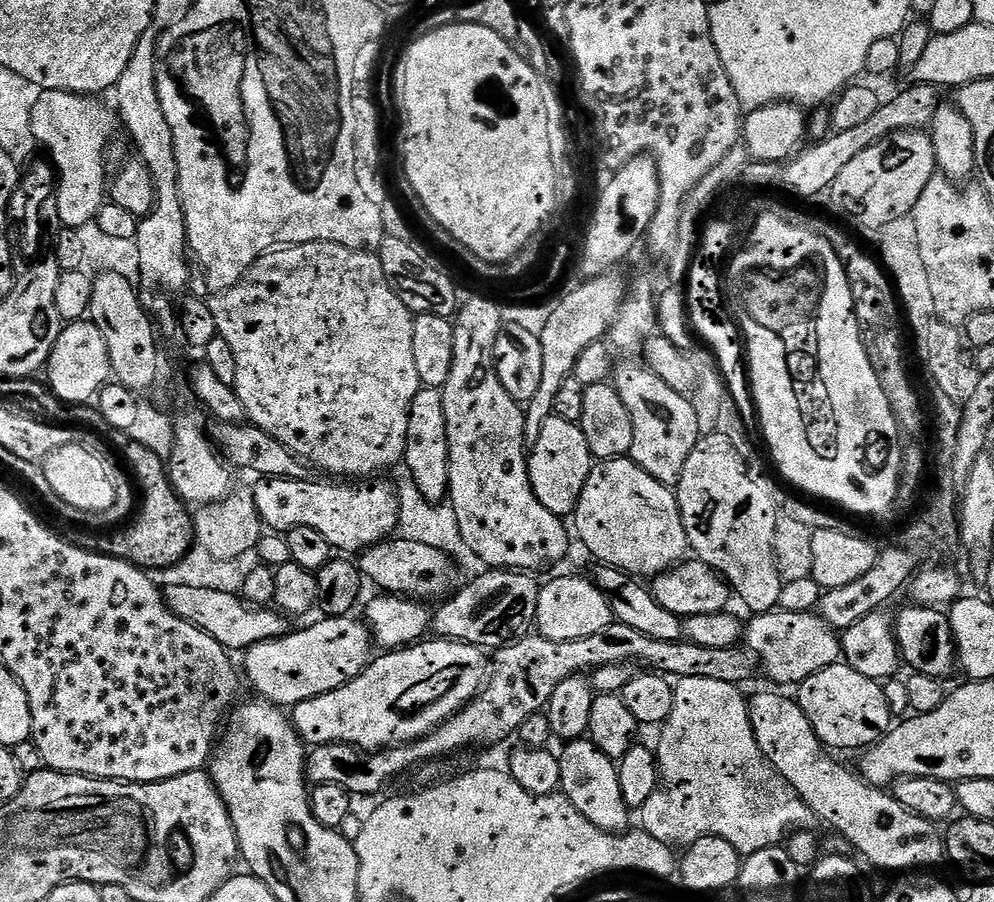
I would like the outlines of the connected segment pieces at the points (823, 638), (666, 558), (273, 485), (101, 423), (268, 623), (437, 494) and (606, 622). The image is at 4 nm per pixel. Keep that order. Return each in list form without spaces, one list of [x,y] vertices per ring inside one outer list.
[[[773,610],[753,615],[750,620],[746,624],[746,647],[756,656],[762,672],[776,683],[773,685],[799,686],[806,678],[818,674],[818,670],[826,670],[841,659],[842,640],[837,629],[816,612]]]
[[[630,458],[593,463],[590,478],[586,478],[586,486],[582,490],[582,498],[578,498],[575,520],[576,532],[585,550],[594,559],[600,560],[596,562],[627,572],[633,578],[658,577],[669,568],[677,567],[690,552],[675,491],[669,485],[650,478],[650,474],[646,474],[646,470],[642,470]]]
[[[260,478],[255,481],[256,488],[251,489],[256,499],[256,509],[260,515],[260,523],[265,529],[273,528],[280,534],[287,534],[292,528],[310,526],[310,530],[318,530],[326,542],[337,553],[363,554],[376,544],[382,544],[399,529],[400,526],[400,498],[397,489],[391,484],[368,484],[372,482],[332,482],[336,484],[319,484],[315,478],[306,480],[291,480],[278,478],[270,480]]]
[[[36,378],[9,379],[8,392],[12,396],[20,395],[33,400],[45,412],[43,415],[49,421],[65,426],[79,426],[90,432],[103,434],[107,443],[118,453],[119,459],[130,469],[138,492],[140,488],[141,494],[144,495],[140,500],[140,513],[137,516],[135,513],[130,522],[111,534],[97,535],[100,536],[97,540],[83,541],[82,546],[88,552],[97,552],[99,556],[113,556],[130,562],[135,568],[145,570],[153,570],[152,568],[163,570],[178,563],[196,544],[196,521],[189,505],[176,493],[176,487],[172,485],[166,460],[136,442],[127,432],[110,426],[110,422],[102,418],[99,407],[87,404],[64,404],[52,393],[51,388],[41,381],[40,385],[38,381]]]
[[[168,586],[163,589],[163,593],[166,606],[171,612],[198,626],[198,630],[210,634],[210,638],[229,650],[247,650],[267,640],[275,640],[285,635],[290,628],[289,621],[279,611],[268,606],[253,606],[237,593],[219,593],[218,590],[191,589],[185,586]]]
[[[421,387],[420,392],[414,398],[410,406],[410,426],[402,464],[403,467],[408,467],[407,475],[413,484],[418,486],[426,502],[440,506],[449,499],[450,470],[448,469],[446,406],[441,389]]]
[[[560,576],[557,580],[550,581],[548,585],[545,583],[541,587],[536,607],[535,627],[539,635],[545,636],[547,640],[570,642],[578,638],[590,638],[590,634],[602,634],[602,630],[606,630],[606,626],[610,626],[613,622],[610,602],[602,594],[600,587],[591,579],[583,580],[580,576]]]

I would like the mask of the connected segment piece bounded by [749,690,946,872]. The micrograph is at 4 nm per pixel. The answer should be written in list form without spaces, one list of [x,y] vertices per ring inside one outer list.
[[[772,690],[776,692],[760,692],[756,696],[752,696],[749,701],[749,712],[751,714],[751,725],[754,726],[754,734],[755,738],[758,739],[758,746],[762,750],[762,754],[765,759],[772,764],[772,768],[774,771],[781,775],[782,778],[786,780],[787,783],[790,784],[798,792],[801,796],[802,802],[806,804],[806,806],[810,807],[814,810],[814,814],[820,818],[825,825],[829,828],[832,827],[831,830],[835,835],[844,836],[848,841],[851,842],[853,849],[858,853],[861,852],[862,855],[865,856],[866,859],[869,860],[870,863],[873,864],[876,868],[885,868],[888,872],[908,872],[911,868],[928,868],[931,864],[936,864],[941,859],[942,861],[945,859],[946,853],[944,851],[944,837],[942,835],[941,829],[939,828],[933,821],[927,820],[926,818],[922,818],[918,814],[914,814],[910,810],[906,810],[906,806],[902,806],[902,802],[898,802],[895,798],[895,795],[891,791],[885,790],[883,787],[877,786],[875,784],[869,784],[867,780],[864,779],[863,776],[857,774],[855,771],[852,772],[847,768],[844,764],[839,764],[838,761],[835,760],[833,753],[829,751],[829,749],[822,743],[820,739],[814,734],[814,726],[810,726],[810,718],[806,718],[806,714],[802,710],[802,706],[792,697],[792,700],[788,696],[783,696],[783,691],[780,690]]]

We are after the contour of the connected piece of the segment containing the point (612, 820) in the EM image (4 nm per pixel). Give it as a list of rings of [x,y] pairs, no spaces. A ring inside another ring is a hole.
[[[587,738],[567,741],[561,748],[564,749],[558,752],[560,792],[576,807],[578,814],[582,814],[582,818],[590,818],[590,822],[594,822],[594,826],[603,832],[623,833],[629,827],[630,809],[622,798],[622,786],[618,786],[620,769],[617,761],[602,754],[602,750],[598,750],[598,746],[594,746]]]

